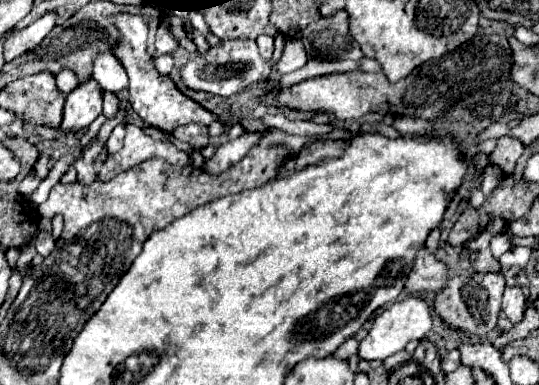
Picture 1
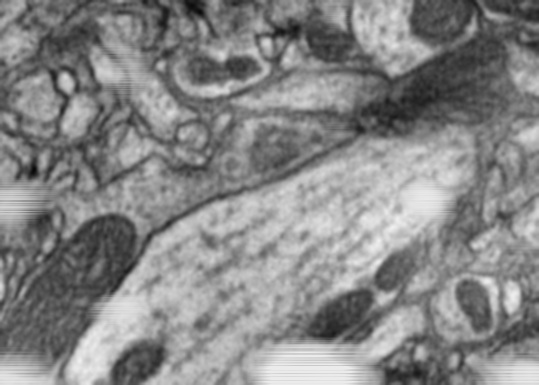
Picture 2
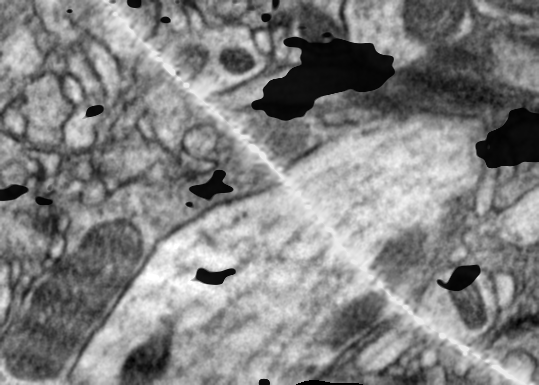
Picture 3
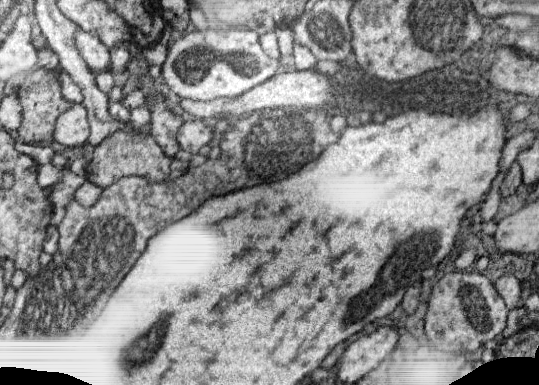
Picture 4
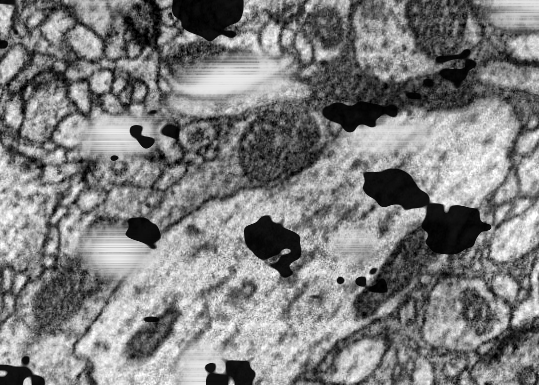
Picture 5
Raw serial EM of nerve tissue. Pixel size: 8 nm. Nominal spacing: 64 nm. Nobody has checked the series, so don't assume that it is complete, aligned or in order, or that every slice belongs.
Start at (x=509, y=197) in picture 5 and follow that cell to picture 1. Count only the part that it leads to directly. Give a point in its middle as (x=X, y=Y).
(x=508, y=151)

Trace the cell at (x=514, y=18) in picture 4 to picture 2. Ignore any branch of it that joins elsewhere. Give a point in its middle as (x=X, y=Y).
(x=535, y=27)

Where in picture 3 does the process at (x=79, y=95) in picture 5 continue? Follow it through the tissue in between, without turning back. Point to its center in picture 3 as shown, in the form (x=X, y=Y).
(x=72, y=92)

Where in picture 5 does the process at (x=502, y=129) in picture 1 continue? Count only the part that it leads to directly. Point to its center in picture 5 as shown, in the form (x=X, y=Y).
(x=533, y=171)

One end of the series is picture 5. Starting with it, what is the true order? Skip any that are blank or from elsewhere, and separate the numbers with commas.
5, 4, 3, 2, 1

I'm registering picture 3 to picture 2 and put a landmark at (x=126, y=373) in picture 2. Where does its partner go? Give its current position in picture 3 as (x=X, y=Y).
(x=132, y=379)

